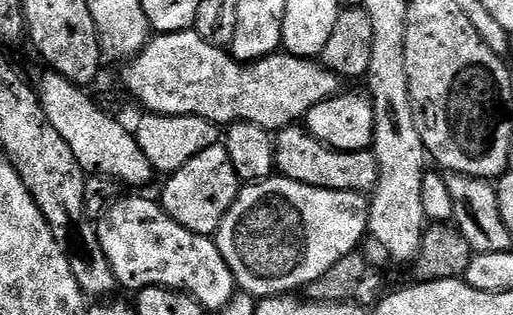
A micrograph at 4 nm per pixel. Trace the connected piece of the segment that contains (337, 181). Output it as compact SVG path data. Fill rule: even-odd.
M303 126L283 128L274 137L275 169L278 175L293 182L317 186L325 190L342 192L362 192L370 194L375 191L379 181L379 163L374 151L346 152L322 144Z

